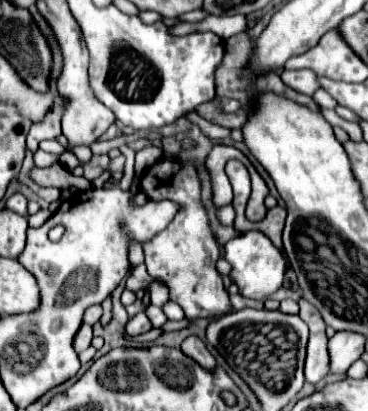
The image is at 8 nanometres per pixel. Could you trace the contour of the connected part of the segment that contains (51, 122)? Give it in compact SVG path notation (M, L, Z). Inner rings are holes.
M58 98L56 100L58 106L54 106L54 114L46 116L46 122L40 122L40 124L34 124L28 132L28 138L26 138L26 146L34 152L40 144L40 140L56 140L62 130L60 130L60 116L62 116L62 110L64 110L64 104L62 100Z

